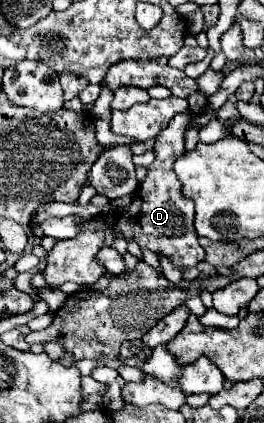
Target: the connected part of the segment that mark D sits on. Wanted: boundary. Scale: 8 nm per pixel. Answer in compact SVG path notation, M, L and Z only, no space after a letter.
M189 110L173 116L169 126L163 132L159 132L155 146L153 146L155 160L153 160L153 164L147 166L147 176L141 182L139 190L133 194L133 202L129 204L129 208L125 208L123 212L113 216L109 224L103 220L103 216L95 216L95 218L83 222L81 230L101 230L105 234L105 246L113 244L115 234L123 234L123 238L127 242L135 240L143 250L163 254L179 270L197 266L205 258L205 252L199 246L197 234L193 228L193 214L195 214L193 202L189 202L183 196L181 182L177 180L177 176L173 172L173 162L181 154L185 154L183 134L185 134L187 120L189 120Z

